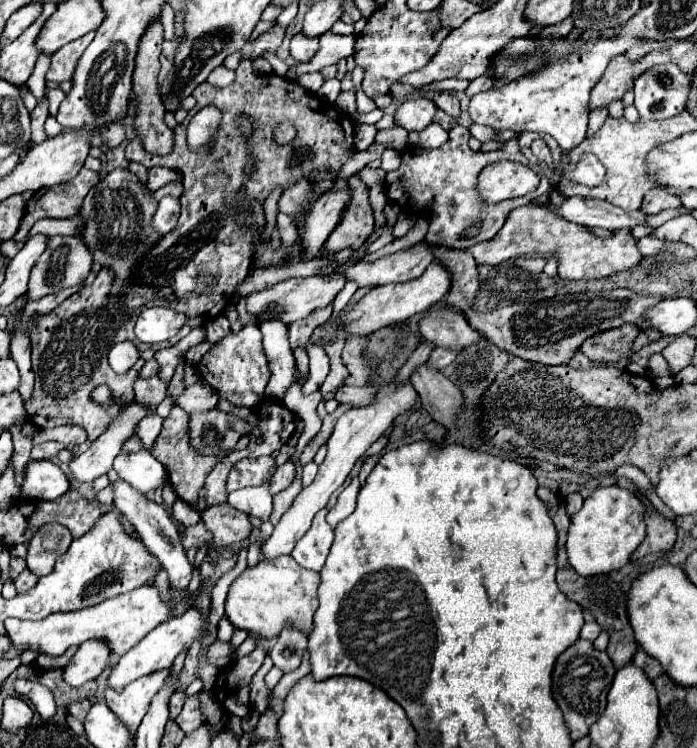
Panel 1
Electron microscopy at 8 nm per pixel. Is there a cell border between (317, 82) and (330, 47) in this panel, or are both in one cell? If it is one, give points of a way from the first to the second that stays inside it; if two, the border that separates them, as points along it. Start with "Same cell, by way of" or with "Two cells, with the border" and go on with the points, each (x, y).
Two cells, with the border (297, 81), (298, 78), (303, 74), (320, 71)

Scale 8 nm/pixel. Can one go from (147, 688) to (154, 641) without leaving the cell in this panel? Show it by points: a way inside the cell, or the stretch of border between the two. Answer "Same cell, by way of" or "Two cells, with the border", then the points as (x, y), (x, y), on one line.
Two cells, with the border (108, 689), (113, 689), (116, 693), (119, 693), (131, 682), (143, 676), (154, 674), (159, 670), (170, 669)

